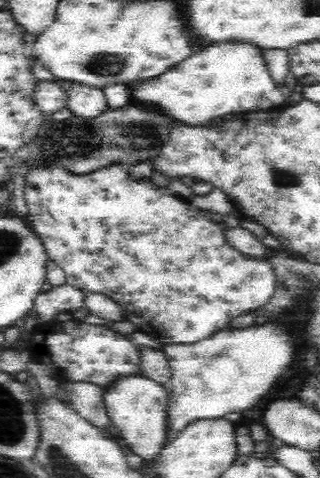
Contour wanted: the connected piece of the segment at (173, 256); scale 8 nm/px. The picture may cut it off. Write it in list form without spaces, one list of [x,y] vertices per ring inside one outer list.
[[[112,161],[107,165],[98,167],[96,172],[92,171],[90,176],[88,174],[76,174],[68,167],[60,165],[32,167],[24,172],[22,190],[24,190],[26,206],[28,207],[26,219],[42,239],[51,262],[65,272],[68,285],[85,293],[102,294],[102,296],[107,296],[110,300],[119,304],[134,330],[149,334],[150,338],[161,344],[162,348],[198,342],[214,331],[228,326],[236,316],[264,306],[264,303],[267,303],[272,296],[275,283],[274,273],[269,263],[264,260],[258,262],[252,257],[242,254],[239,250],[234,250],[225,236],[225,230],[222,230],[218,223],[212,220],[212,216],[208,212],[194,205],[190,199],[184,199],[172,193],[167,186],[161,188],[158,184],[154,184],[150,177],[134,175],[132,168],[133,165],[128,165],[122,161]]]

